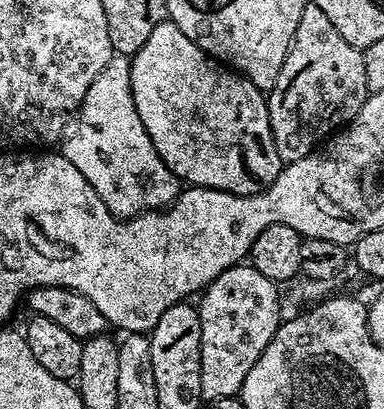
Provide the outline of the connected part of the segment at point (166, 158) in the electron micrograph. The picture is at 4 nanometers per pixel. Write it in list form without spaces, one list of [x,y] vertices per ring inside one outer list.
[[[170,21],[157,25],[157,29],[153,29],[149,41],[145,41],[145,45],[141,45],[138,53],[130,56],[130,60],[131,92],[133,101],[137,105],[137,117],[141,117],[141,125],[145,125],[145,133],[149,133],[163,164],[184,184],[192,187],[212,187],[214,191],[228,191],[234,195],[256,195],[264,191],[273,181],[277,181],[279,172],[285,165],[280,161],[277,145],[273,141],[273,129],[269,125],[269,113],[264,92],[256,89],[238,71],[210,58],[206,51],[201,50],[193,41],[189,41],[189,37],[185,37],[185,33],[181,33],[181,29],[177,29],[177,25]]]

